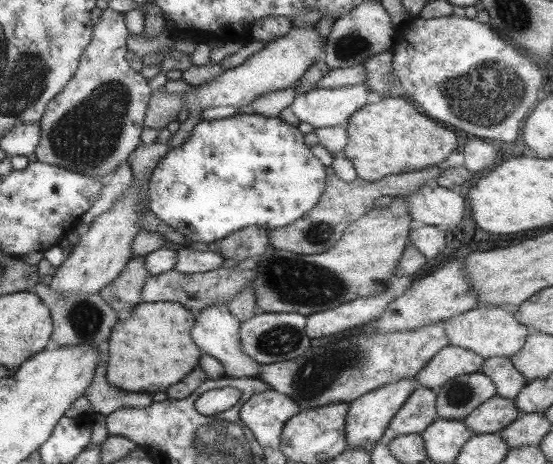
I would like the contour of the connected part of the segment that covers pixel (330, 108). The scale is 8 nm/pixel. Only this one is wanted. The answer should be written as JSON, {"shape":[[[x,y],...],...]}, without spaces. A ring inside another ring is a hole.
{"shape":[[[365,83],[348,87],[311,89],[297,93],[290,109],[301,123],[309,124],[314,130],[345,124],[348,118],[367,103],[369,89]]]}

